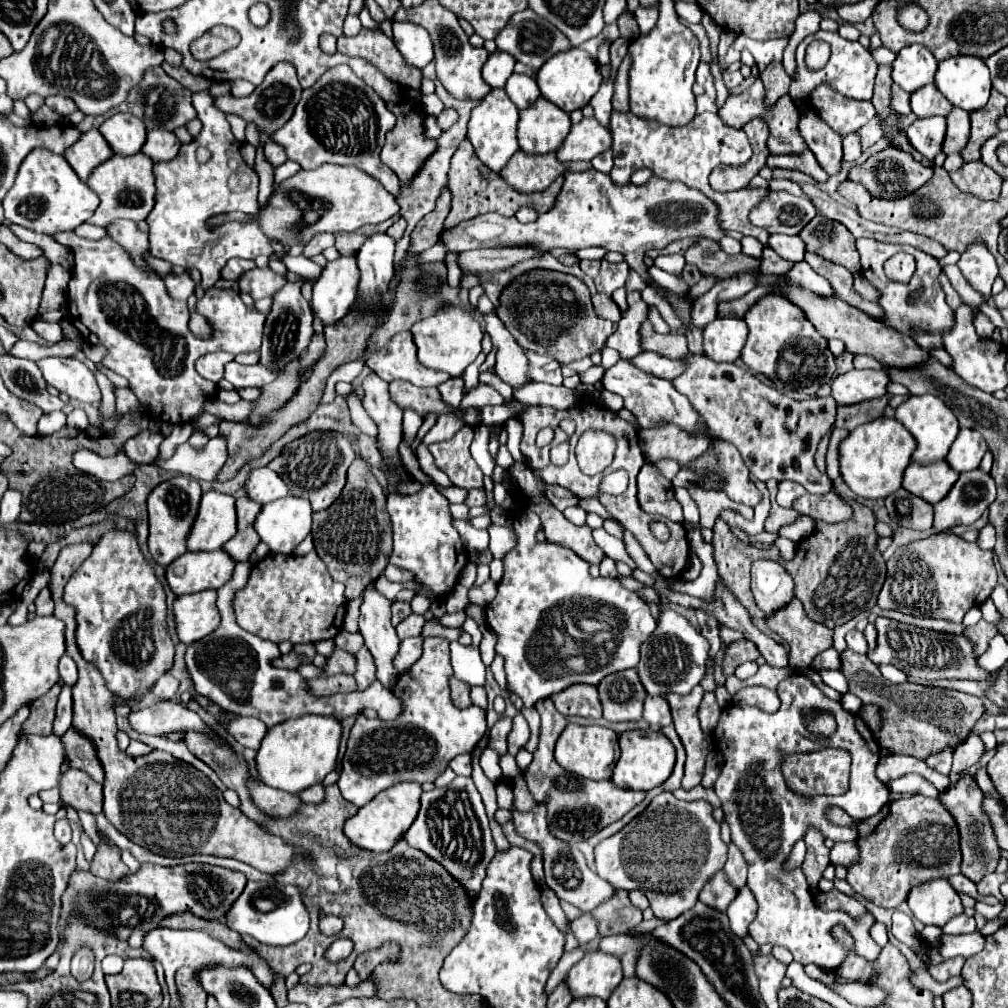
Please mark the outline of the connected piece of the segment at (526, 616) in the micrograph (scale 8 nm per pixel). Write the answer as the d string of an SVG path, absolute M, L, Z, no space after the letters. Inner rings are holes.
M522 509L514 517L512 529L516 545L502 559L504 577L498 583L498 595L486 605L486 621L498 635L496 653L504 657L508 689L524 701L524 707L532 707L536 701L574 683L598 685L608 673L636 667L640 661L640 645L648 641L656 629L648 603L636 593L626 591L618 579L594 579L590 577L590 563L568 547L552 541L540 543L536 539L538 521L540 517L530 509ZM574 599L608 605L608 615L604 617L610 629L588 637L562 633L556 627L556 617L572 617L569 609L575 609Z

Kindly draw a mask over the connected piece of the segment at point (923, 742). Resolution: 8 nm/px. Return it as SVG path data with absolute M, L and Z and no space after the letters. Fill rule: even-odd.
M850 649L840 653L840 661L840 673L848 679L850 693L858 695L864 703L874 703L882 709L884 725L876 733L876 741L892 753L926 759L930 753L936 753L946 745L956 747L968 737L970 729L984 711L982 701L968 693L924 687L916 683L892 685L880 675L878 665L874 665L866 655L858 655Z

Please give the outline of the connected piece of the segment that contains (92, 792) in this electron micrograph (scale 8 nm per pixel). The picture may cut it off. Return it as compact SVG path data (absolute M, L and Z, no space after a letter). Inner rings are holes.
M66 769L60 777L60 797L74 809L98 815L102 811L102 785L80 769Z

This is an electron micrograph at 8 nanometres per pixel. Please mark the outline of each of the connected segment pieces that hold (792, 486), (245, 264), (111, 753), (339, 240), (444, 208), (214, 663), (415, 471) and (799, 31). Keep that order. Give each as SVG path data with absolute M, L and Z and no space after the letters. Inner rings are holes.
M782 481L780 489L778 489L778 495L776 495L776 501L782 507L790 507L792 501L802 497L804 493L806 493L806 489L802 489L802 485L798 485L794 481Z
M230 259L222 269L222 279L236 281L240 277L240 273L244 273L248 269L254 269L254 267L256 267L256 263L248 261L248 259Z
M78 543L78 545L68 545L60 551L54 567L50 569L50 591L52 591L52 599L54 599L54 615L58 619L62 619L66 623L66 653L76 661L78 665L78 681L72 687L72 699L74 699L74 729L78 729L80 733L86 733L86 737L90 737L94 741L94 745L98 745L98 757L102 761L106 779L104 779L104 815L108 817L108 821L120 831L124 833L130 841L150 849L152 853L158 855L166 855L166 857L184 857L194 855L194 853L204 853L204 855L218 855L218 857L232 857L238 861L244 861L248 865L252 865L258 871L270 873L270 875L278 875L282 873L286 867L292 865L296 849L294 845L286 843L282 837L272 835L270 831L266 833L266 827L248 819L240 809L230 807L224 797L222 791L210 783L210 779L198 771L196 767L176 759L172 753L166 751L154 751L148 753L144 757L128 757L126 753L120 751L118 741L116 741L116 715L114 715L114 707L110 707L112 703L112 691L106 687L106 681L100 673L100 669L96 669L96 665L88 663L78 645L76 645L76 615L72 605L68 605L62 597L64 597L64 585L68 583L68 579L78 571L78 567L82 565L82 561L86 561L86 557L92 553L92 545L88 543Z
M394 215L392 219L384 221L384 223L378 223L378 225L366 225L366 227L360 227L352 233L336 233L336 249L340 251L340 255L356 255L358 249L362 247L362 243L372 235L372 233L386 233L386 229L398 219L400 215Z
M444 187L438 201L436 201L436 209L432 213L428 213L412 231L410 249L414 253L426 251L428 247L432 247L438 241L440 233L444 231L442 223L450 211L450 203L452 203L452 193L448 191L448 187Z
M238 563L234 569L232 579L218 589L218 611L222 615L220 627L204 637L202 641L196 641L186 651L186 667L194 681L194 687L204 697L210 697L214 703L222 705L222 709L244 715L244 717L256 717L260 719L268 729L286 721L296 719L308 713L322 715L322 717L334 717L338 721L358 715L364 709L374 709L380 719L394 719L402 705L400 701L380 683L374 681L364 691L354 693L334 693L334 695L314 695L308 687L308 681L298 673L290 669L280 669L272 665L274 657L280 657L278 645L260 637L254 637L252 633L244 631L236 623L236 613L232 607L232 601L236 593L248 583L252 571L252 563Z
M403 439L398 447L398 450L406 470L415 480L420 483L434 483L438 489L442 489L442 487L421 471L417 458L413 455L411 449L404 443Z
M810 9L806 13L802 13L796 21L796 31L792 33L790 41L788 41L788 47L784 51L784 69L788 75L794 75L794 51L796 47L800 45L800 41L806 37L806 35L812 35L820 29L820 21L822 21L822 15L818 9Z

